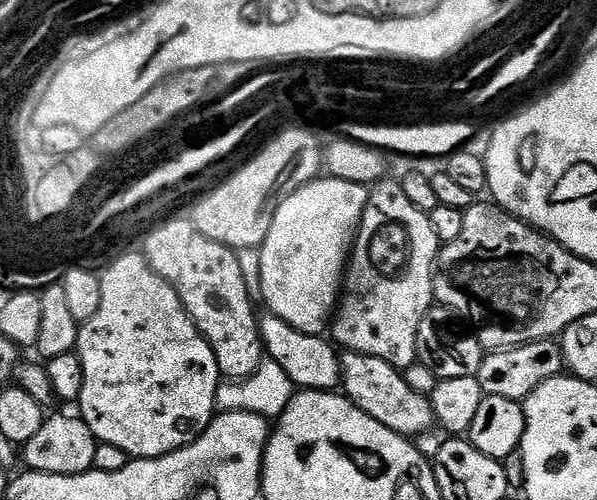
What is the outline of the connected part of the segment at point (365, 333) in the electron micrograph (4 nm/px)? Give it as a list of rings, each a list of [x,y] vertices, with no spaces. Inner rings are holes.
[[[384,178],[370,189],[355,244],[365,244],[365,238],[375,232],[376,225],[385,224],[389,220],[403,221],[411,230],[407,232],[407,244],[413,244],[410,271],[407,271],[405,279],[394,280],[392,284],[377,278],[375,284],[345,284],[329,332],[340,349],[369,354],[389,362],[397,369],[406,370],[417,360],[415,347],[421,318],[425,318],[425,314],[436,303],[435,262],[439,259],[441,245],[433,230],[430,215],[417,210],[417,206],[409,202],[402,183],[398,179],[391,179]]]

